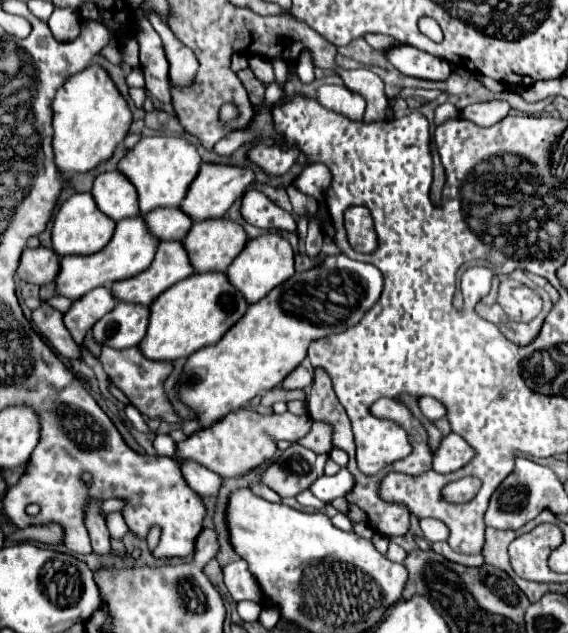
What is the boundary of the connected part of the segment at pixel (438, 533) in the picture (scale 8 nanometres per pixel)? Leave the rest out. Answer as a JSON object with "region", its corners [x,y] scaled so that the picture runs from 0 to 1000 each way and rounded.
{"region":[[[743,818],[739,821],[739,834],[743,834],[746,850],[754,856],[771,856],[771,853],[785,853],[789,850],[789,831],[782,831],[782,825],[775,825],[775,821]]]}

